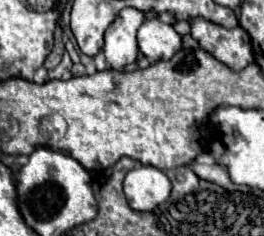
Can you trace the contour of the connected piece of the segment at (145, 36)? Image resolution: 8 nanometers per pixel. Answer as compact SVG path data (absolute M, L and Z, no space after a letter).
M152 16L138 30L138 46L150 62L170 60L174 52L182 48L182 36L172 24L166 24L158 16Z

